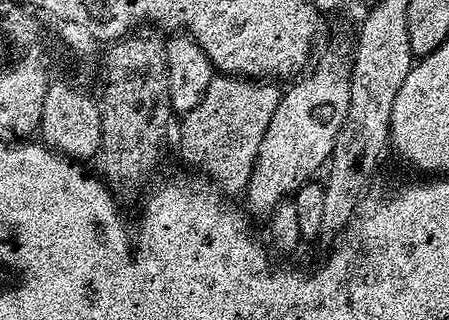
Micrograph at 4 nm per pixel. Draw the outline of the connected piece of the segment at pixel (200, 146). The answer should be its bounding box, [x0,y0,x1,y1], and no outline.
[179,74,281,193]

